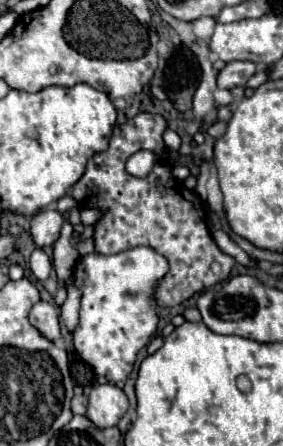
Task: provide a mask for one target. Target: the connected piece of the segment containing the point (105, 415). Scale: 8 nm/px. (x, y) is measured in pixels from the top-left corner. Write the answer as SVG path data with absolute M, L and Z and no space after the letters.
M94 385L90 391L90 403L86 417L100 429L116 425L128 411L130 403L124 391L116 385Z

